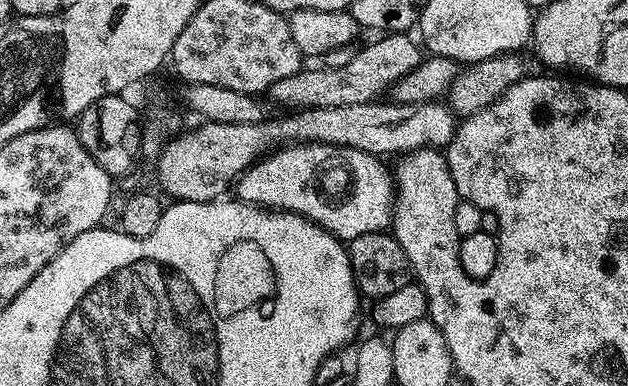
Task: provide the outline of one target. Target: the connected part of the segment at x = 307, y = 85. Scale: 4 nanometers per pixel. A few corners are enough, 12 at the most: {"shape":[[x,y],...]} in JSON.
{"shape":[[385,33],[339,68],[317,65],[267,90],[285,109],[372,103],[421,63]]}

